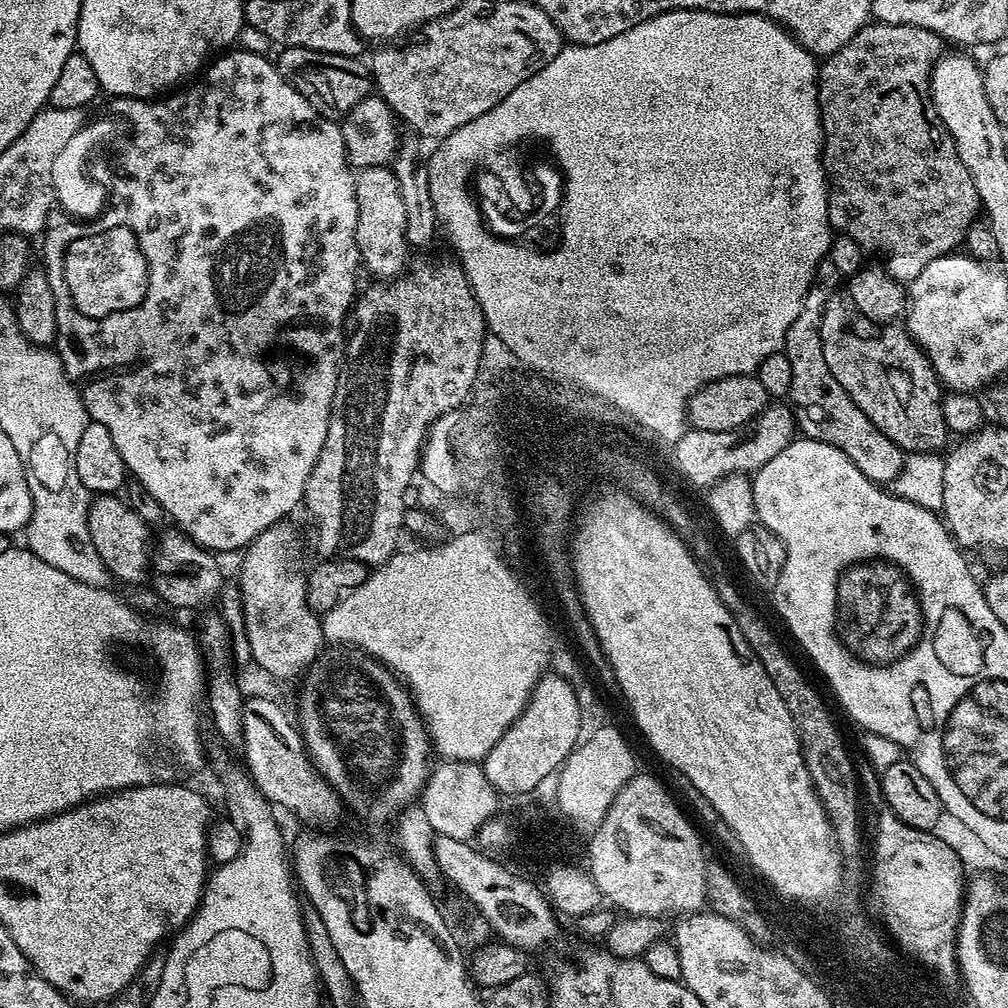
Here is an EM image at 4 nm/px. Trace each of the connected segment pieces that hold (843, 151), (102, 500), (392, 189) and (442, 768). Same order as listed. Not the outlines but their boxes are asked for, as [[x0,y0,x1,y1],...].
[[818,22,982,282],[88,494,150,586],[356,166,410,277],[420,761,500,841]]

